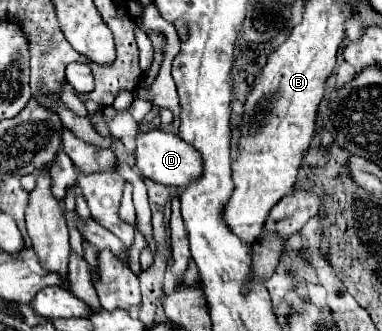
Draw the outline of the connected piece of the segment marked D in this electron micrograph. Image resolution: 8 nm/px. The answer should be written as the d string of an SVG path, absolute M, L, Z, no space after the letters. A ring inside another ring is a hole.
M148 130L148 132L140 132L136 138L136 166L146 178L150 178L158 184L184 188L190 182L200 178L202 156L194 146L186 144L176 134L168 134L162 130Z

